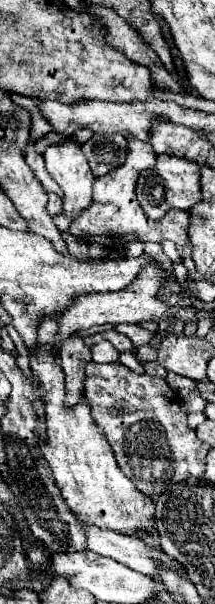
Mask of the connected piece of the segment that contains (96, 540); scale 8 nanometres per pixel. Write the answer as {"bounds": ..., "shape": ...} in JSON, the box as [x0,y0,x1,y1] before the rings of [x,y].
{"bounds":[83,526,187,578],"shape":[[[83,526],[83,528],[87,534],[87,548],[97,554],[111,556],[113,560],[147,576],[159,576],[155,564],[155,560],[159,560],[167,568],[177,570],[179,576],[187,578],[187,572],[181,568],[181,564],[177,564],[173,558],[163,554],[163,550],[151,550],[139,538],[129,538],[125,534],[115,534],[111,530],[95,530],[95,526]]]}

